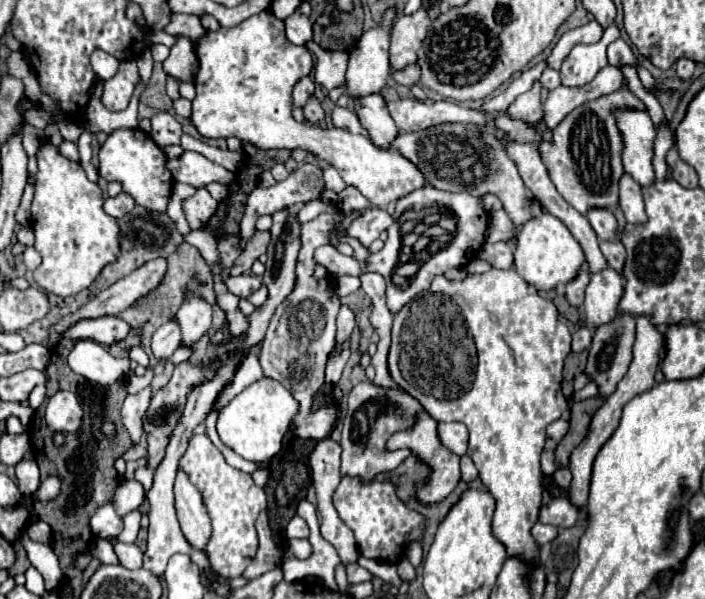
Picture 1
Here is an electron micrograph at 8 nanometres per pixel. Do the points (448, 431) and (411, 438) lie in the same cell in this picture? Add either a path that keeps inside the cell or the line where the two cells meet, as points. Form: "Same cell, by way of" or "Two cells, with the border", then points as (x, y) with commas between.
Two cells, with the border (438, 423), (439, 438), (441, 439), (443, 446), (447, 447), (449, 450), (451, 450), (451, 452), (458, 454), (460, 457)

